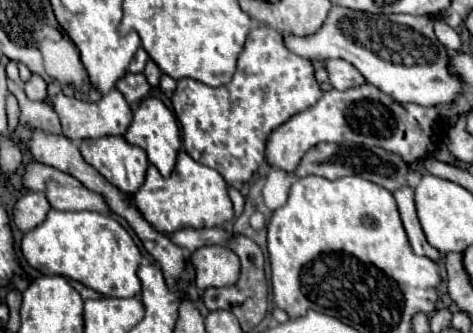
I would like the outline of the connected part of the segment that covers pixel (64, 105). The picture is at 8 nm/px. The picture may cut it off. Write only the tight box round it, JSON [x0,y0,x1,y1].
[53,88,133,140]

